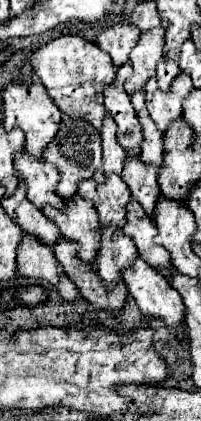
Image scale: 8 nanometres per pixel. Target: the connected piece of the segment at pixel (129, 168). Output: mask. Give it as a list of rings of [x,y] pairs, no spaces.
[[[129,152],[129,160],[123,168],[123,180],[129,186],[131,196],[143,206],[143,210],[149,216],[153,216],[153,210],[161,196],[161,190],[157,184],[157,174],[159,174],[159,168],[143,164],[137,154]]]

